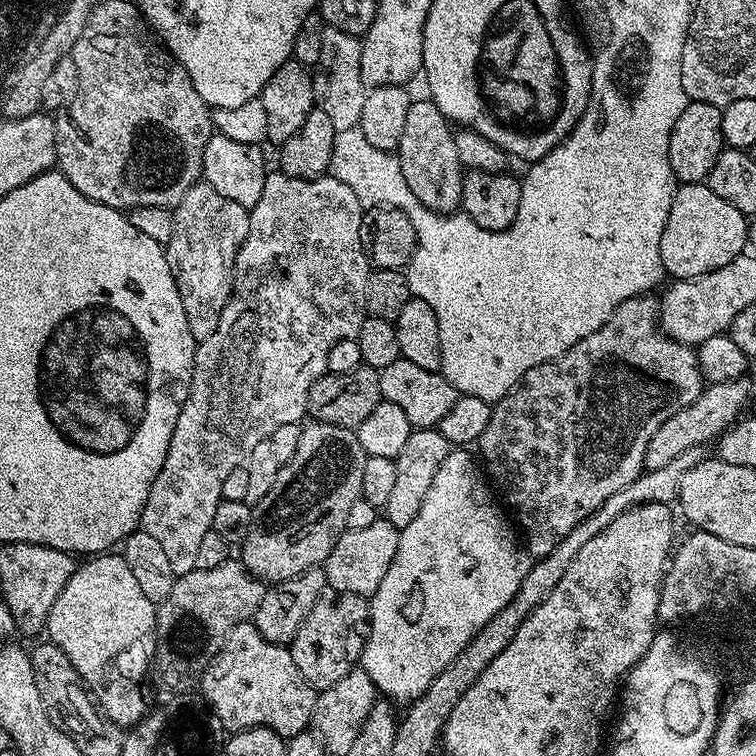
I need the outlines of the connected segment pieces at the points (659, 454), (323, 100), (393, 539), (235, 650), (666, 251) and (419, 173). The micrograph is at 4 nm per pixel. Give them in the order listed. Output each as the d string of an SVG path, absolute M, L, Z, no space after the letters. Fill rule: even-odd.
M741 378L730 382L708 384L700 397L694 402L690 402L690 406L678 410L678 414L674 414L670 418L666 418L666 422L662 422L662 426L658 426L654 438L650 438L650 446L646 446L645 469L666 466L673 458L678 458L678 454L690 450L690 446L707 445L708 440L715 441L721 432L731 428L745 411L745 409L743 410L744 399L748 396L746 381L747 379Z
M325 27L322 34L322 58L312 77L316 107L330 118L336 133L360 126L366 89L362 82L362 40L337 28Z
M383 518L370 522L362 530L348 528L336 540L334 550L323 562L324 577L328 579L328 588L334 592L349 592L365 598L371 598L378 586L382 586L382 578L386 578L386 570L390 570L390 562L394 562L394 554L398 554L400 529Z
M252 622L239 624L230 630L220 647L220 653L212 659L212 664L200 677L198 688L212 708L212 713L220 720L221 729L234 733L247 728L269 728L285 738L299 736L311 725L318 695L317 689L308 684L306 678L302 678L298 666L294 666L291 651L283 644L266 642L266 638L258 634Z
M707 183L680 184L674 194L674 202L670 206L670 218L666 218L666 226L662 230L660 253L662 266L669 277L678 280L689 280L702 274L710 274L738 258L748 242L749 217L743 216L730 202L718 198L714 190L708 188Z
M431 98L413 99L406 110L406 122L402 129L400 144L395 155L400 158L402 178L410 186L410 194L430 210L441 214L451 214L460 208L462 182L466 172L458 162L458 150L454 146L454 128L438 110Z

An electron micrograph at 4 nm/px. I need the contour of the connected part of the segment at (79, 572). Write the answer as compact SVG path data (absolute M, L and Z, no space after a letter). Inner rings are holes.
M96 554L79 565L70 582L58 594L54 606L48 615L46 636L51 643L66 654L70 666L78 670L85 688L92 693L97 705L102 709L107 719L113 720L122 730L127 730L133 724L139 724L149 711L150 704L144 701L140 693L140 683L147 678L156 658L156 609L157 605L142 594L138 581L130 566L126 566L123 555Z

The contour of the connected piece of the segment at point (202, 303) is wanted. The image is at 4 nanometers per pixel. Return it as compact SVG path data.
M203 182L190 186L176 203L172 214L174 234L166 251L178 294L182 294L190 334L194 334L198 342L210 338L210 334L218 330L222 310L232 296L238 250L250 230L248 213L249 209L238 206L238 202L230 202L230 198L218 194L214 186Z

